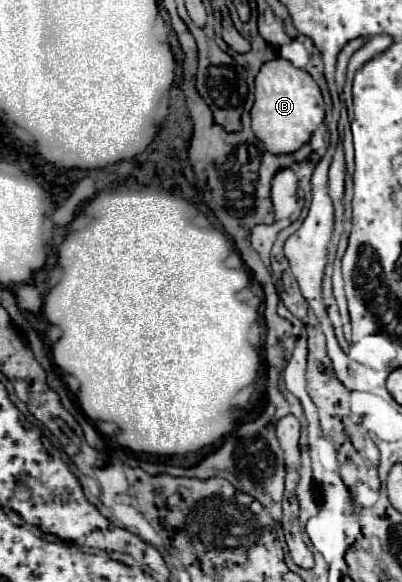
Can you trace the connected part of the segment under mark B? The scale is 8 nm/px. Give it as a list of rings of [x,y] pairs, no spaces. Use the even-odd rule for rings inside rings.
[[[275,57],[267,61],[255,77],[255,105],[251,109],[251,119],[253,119],[253,133],[271,153],[293,153],[293,149],[299,149],[303,143],[309,141],[311,133],[325,119],[325,103],[321,89],[305,69],[297,69],[287,59]]]

